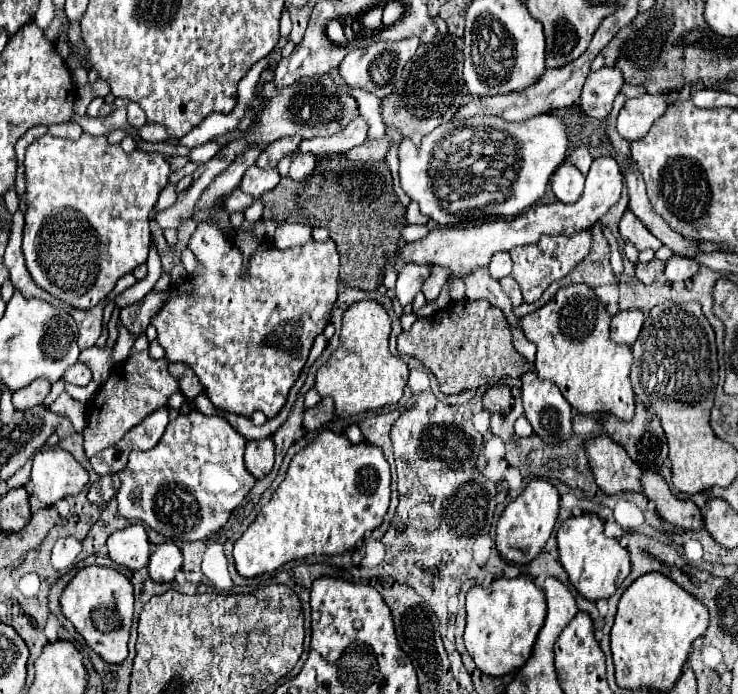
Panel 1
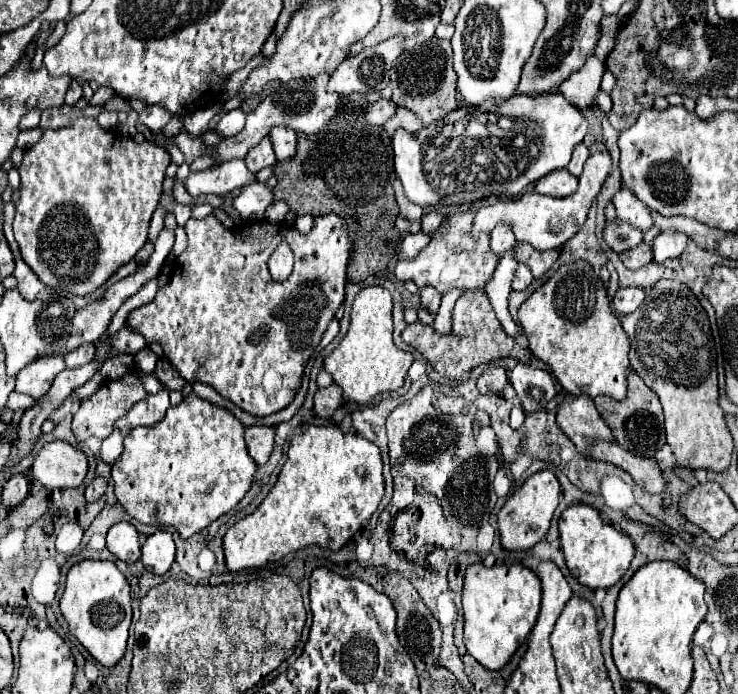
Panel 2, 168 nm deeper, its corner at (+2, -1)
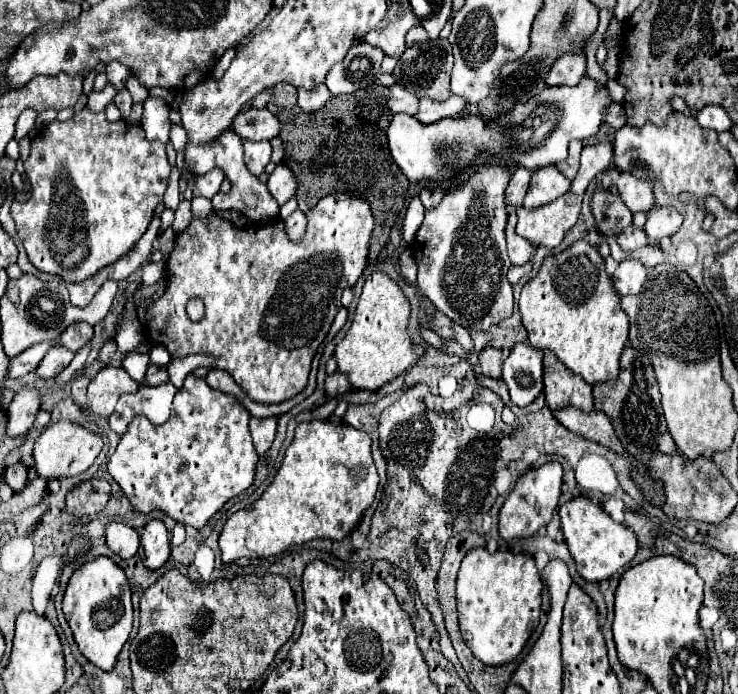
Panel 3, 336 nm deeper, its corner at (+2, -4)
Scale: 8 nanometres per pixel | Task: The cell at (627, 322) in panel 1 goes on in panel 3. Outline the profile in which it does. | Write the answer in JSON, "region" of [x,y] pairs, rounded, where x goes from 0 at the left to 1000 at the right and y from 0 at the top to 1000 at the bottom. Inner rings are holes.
{"region":[[[846,375],[840,378],[829,406],[832,406],[837,427],[867,424],[875,406],[875,386],[862,375]]]}

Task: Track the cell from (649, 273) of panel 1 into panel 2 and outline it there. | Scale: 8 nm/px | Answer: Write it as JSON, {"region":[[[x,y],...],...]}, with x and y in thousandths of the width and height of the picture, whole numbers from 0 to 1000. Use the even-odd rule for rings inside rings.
{"region":[[[870,347],[867,353],[851,359],[851,362],[843,365],[840,370],[843,370],[843,376],[846,376],[846,382],[848,382],[851,388],[867,388],[867,385],[873,385],[875,379],[883,376],[883,356]]]}

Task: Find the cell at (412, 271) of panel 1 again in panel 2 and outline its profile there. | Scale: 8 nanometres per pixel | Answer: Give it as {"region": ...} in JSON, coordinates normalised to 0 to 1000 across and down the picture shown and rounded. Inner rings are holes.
{"region":[[[640,295],[631,304],[610,307],[604,310],[604,333],[593,327],[585,336],[583,350],[569,362],[569,367],[558,376],[539,376],[537,382],[537,399],[539,405],[553,405],[558,402],[566,414],[588,414],[593,422],[604,422],[610,416],[623,416],[623,419],[656,419],[661,411],[661,402],[667,402],[667,390],[672,388],[672,379],[678,376],[675,367],[667,367],[664,359],[664,339],[650,339],[650,344],[640,341],[640,321],[642,321],[645,298]]]}

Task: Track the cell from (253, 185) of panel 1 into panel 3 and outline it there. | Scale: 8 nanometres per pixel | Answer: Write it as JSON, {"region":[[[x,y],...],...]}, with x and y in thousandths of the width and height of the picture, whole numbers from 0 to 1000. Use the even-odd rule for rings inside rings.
{"region":[[[295,242],[279,248],[276,254],[268,254],[266,265],[263,265],[263,282],[276,282],[276,285],[287,288],[287,282],[295,280],[298,265],[301,265],[304,256],[306,256],[306,251],[301,245],[295,245]]]}

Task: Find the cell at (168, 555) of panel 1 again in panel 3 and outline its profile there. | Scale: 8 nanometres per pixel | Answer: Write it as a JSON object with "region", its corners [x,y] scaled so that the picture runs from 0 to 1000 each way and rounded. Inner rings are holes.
{"region":[[[203,749],[190,772],[190,793],[195,793],[195,816],[203,821],[214,821],[230,804],[230,781],[228,764],[217,749]]]}

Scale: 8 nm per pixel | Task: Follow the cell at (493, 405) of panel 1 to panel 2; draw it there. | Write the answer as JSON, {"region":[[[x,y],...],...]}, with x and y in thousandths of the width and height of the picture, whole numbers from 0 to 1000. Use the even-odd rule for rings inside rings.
{"region":[[[664,526],[650,543],[648,543],[648,561],[650,566],[672,566],[678,569],[683,555],[688,552],[688,537],[683,529],[675,529],[675,526]]]}

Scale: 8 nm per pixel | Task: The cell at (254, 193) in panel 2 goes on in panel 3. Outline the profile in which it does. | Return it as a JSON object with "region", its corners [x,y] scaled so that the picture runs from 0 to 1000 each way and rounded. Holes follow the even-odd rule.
{"region":[[[377,236],[374,245],[363,254],[363,277],[366,282],[382,297],[385,291],[390,291],[398,282],[401,274],[401,256],[396,254],[396,248],[390,248],[390,239]]]}

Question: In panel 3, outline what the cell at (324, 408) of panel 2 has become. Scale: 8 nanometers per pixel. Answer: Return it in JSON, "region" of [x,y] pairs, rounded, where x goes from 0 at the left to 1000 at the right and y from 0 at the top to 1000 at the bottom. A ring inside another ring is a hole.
{"region":[[[453,536],[450,542],[442,542],[442,573],[444,576],[461,573],[463,568],[472,565],[472,559],[474,553],[472,553],[472,545],[466,545],[466,539]]]}

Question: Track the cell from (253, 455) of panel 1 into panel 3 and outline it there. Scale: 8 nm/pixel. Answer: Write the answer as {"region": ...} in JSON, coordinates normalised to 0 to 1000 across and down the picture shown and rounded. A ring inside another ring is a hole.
{"region":[[[339,602],[339,625],[350,657],[358,657],[374,628],[374,602],[360,602],[360,605]]]}

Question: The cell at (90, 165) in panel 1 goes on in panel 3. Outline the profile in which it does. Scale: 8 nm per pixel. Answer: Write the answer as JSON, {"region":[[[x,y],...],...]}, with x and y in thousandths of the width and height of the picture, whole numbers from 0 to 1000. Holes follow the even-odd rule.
{"region":[[[119,156],[103,161],[89,176],[73,173],[68,182],[57,184],[43,202],[43,216],[33,242],[43,262],[43,280],[33,288],[19,288],[14,300],[24,340],[41,378],[54,392],[81,398],[100,409],[125,401],[179,360],[209,314],[209,303],[220,291],[230,254],[225,213],[211,205],[198,205],[192,182],[179,182],[168,173],[146,176],[141,161],[130,164]]]}

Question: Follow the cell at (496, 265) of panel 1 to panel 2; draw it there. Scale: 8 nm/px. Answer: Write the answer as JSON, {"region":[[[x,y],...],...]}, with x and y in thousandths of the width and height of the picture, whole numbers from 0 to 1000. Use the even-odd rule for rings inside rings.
{"region":[[[678,321],[678,327],[669,327],[667,330],[667,362],[672,367],[683,367],[688,359],[694,359],[694,353],[699,350],[696,339],[694,339],[694,327],[688,327],[688,321]]]}

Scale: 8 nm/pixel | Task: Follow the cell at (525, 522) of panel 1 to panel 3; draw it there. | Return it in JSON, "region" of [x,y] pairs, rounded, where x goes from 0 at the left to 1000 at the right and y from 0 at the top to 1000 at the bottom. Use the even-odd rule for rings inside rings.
{"region":[[[743,666],[732,674],[721,674],[718,680],[707,683],[696,706],[688,712],[683,729],[678,732],[675,764],[680,778],[694,781],[694,778],[718,775],[718,772],[726,772],[734,761],[740,761],[756,729],[759,703],[762,703],[762,671],[756,666]]]}

